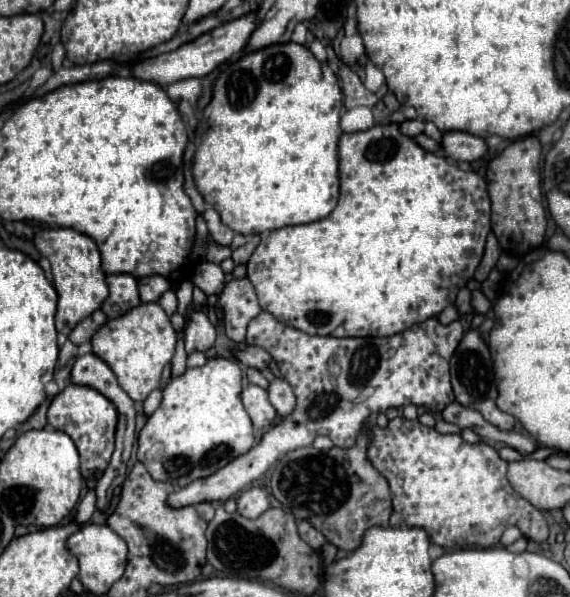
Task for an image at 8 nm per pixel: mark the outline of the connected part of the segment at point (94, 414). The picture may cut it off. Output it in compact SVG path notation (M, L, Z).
M71 383L51 401L47 419L53 429L67 433L73 439L73 443L79 445L83 477L97 479L107 469L111 453L115 449L115 429L119 421L119 413L115 405L97 389Z

